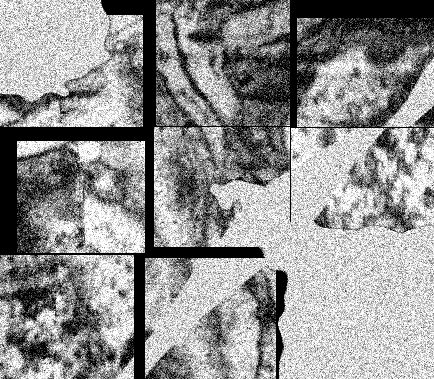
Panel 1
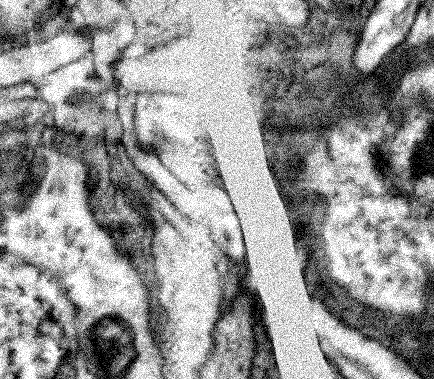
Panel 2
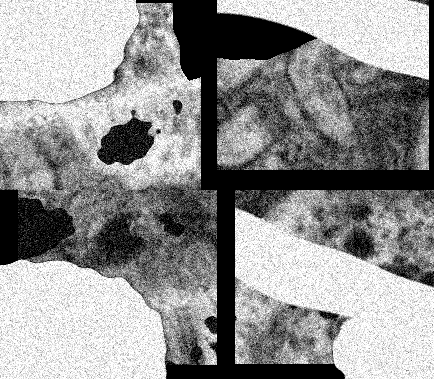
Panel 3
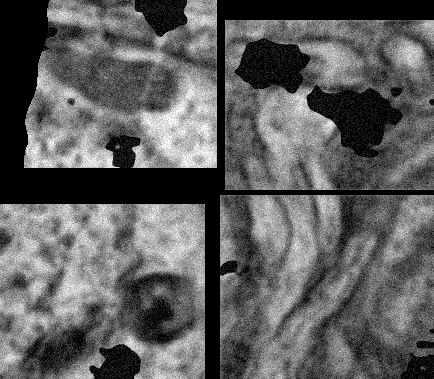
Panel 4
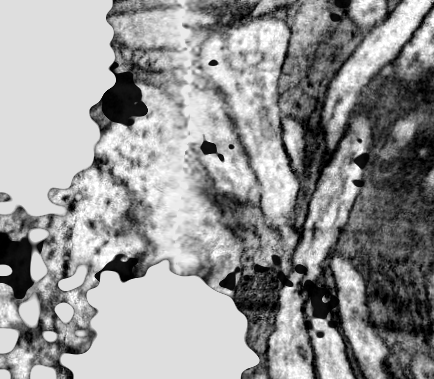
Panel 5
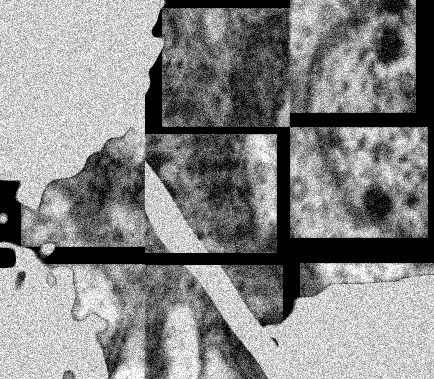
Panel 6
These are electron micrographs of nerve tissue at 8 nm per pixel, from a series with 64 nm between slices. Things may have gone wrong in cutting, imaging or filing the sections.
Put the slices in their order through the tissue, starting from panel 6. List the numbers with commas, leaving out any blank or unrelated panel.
6, 3, 1, 2, 4, 5

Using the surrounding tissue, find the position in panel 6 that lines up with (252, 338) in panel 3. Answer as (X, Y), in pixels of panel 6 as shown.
(291, 74)

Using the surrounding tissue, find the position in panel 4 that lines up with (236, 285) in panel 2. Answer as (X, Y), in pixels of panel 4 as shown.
(318, 289)

